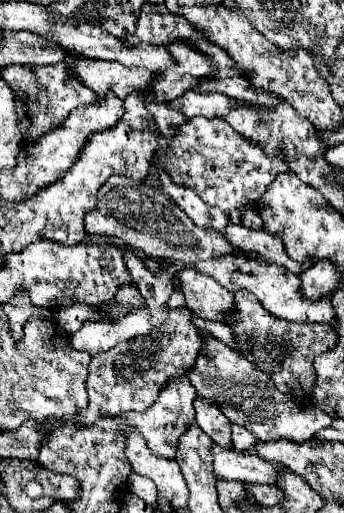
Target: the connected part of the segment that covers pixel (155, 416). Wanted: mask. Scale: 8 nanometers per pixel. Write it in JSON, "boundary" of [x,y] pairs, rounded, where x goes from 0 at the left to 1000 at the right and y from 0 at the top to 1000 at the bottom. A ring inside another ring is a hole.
{"boundary":[[[509,737],[503,745],[491,745],[491,752],[480,752],[480,760],[468,760],[456,784],[433,791],[422,803],[375,803],[352,811],[363,815],[363,823],[375,823],[375,830],[422,846],[445,885],[468,885],[474,893],[509,893],[526,846],[538,846],[549,827],[567,819],[567,799],[561,799],[567,772],[573,772],[573,760],[561,760],[549,737]]]}

